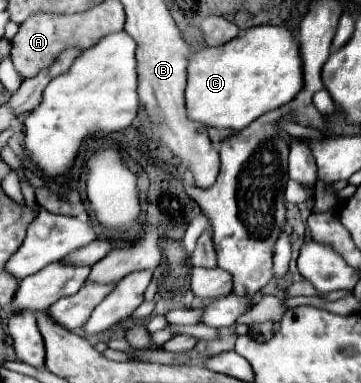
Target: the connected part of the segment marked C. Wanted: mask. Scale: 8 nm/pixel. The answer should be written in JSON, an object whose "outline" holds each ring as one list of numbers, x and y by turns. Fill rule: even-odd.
{"outline":[[256,26,240,32,230,44,200,48,188,56,186,112,190,120,218,130,240,132,264,112,280,108,302,88,298,46,284,26]]}

